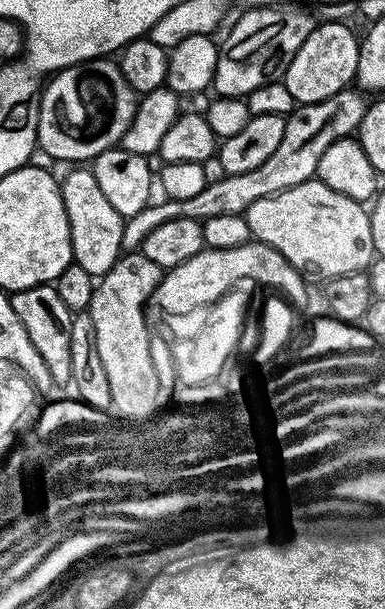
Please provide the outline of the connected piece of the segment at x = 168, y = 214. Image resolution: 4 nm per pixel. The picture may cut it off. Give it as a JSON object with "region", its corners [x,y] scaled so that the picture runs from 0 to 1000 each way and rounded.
{"region":[[[909,143],[839,163],[829,169],[771,172],[761,184],[740,194],[740,213],[725,241],[696,258],[681,273],[657,281],[587,286],[566,300],[532,304],[504,325],[481,328],[421,328],[423,333],[392,333],[358,353],[327,361],[319,396],[322,414],[353,414],[382,386],[416,366],[442,365],[455,358],[506,358],[532,361],[548,353],[634,351],[652,333],[704,319],[730,317],[761,305],[810,296],[821,289],[829,261],[839,261],[839,248],[860,241],[881,228],[925,220],[953,177],[951,154]]]}

